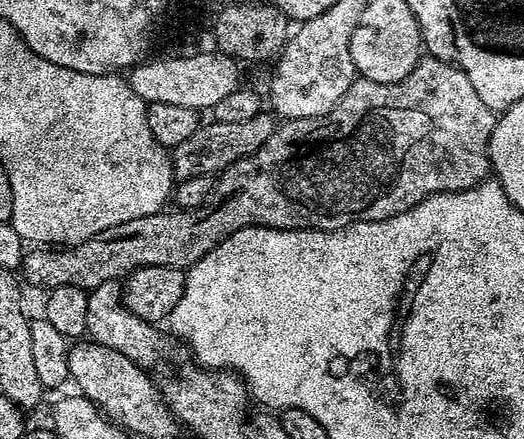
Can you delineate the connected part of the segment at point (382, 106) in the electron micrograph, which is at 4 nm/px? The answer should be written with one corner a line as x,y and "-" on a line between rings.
422,57
417,60
415,69
407,77
403,77
397,83
376,83
370,79
357,77
353,80
346,95
338,102
330,112
314,119
290,119
282,122
277,132
263,144
255,153
243,157
232,163
227,170
221,172
216,180
209,199
202,207
192,209
162,209
147,217
135,217
135,221
123,221
111,229
107,229
98,235
92,235
81,243
74,243
64,249
29,249
24,252
24,259
21,262
19,271
24,282
31,286
43,288
58,287
59,285
75,285
92,289
103,285
107,281
116,279
124,280
135,269
147,265
171,265
188,269
193,267
207,253
211,253
227,237
239,233
239,229
248,227
274,227
280,231
339,231
353,226
355,223
366,223
367,221
383,221
387,217
395,217
423,201
429,195
438,195
444,191
466,191
477,187
480,183
490,178
491,168
489,166
489,142
493,127
498,121
498,116
479,98
475,93
475,85
467,77
467,73
460,71
454,63
448,63
442,59

